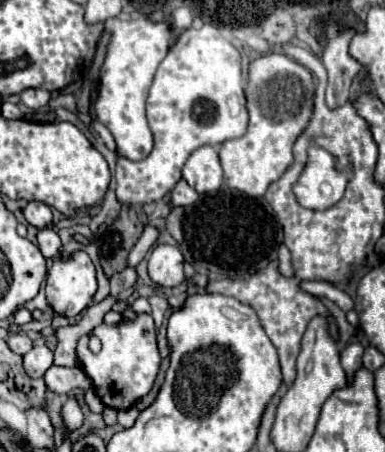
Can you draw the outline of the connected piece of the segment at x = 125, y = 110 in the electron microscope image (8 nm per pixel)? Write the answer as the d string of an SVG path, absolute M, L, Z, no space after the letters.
M147 17L129 19L129 21L107 19L105 31L111 33L111 41L107 45L105 63L101 67L99 93L93 105L94 113L97 119L111 131L117 145L117 153L125 159L139 161L139 159L145 159L153 149L153 135L145 117L147 93L155 75L155 69L167 55L175 35L165 21L153 23Z

